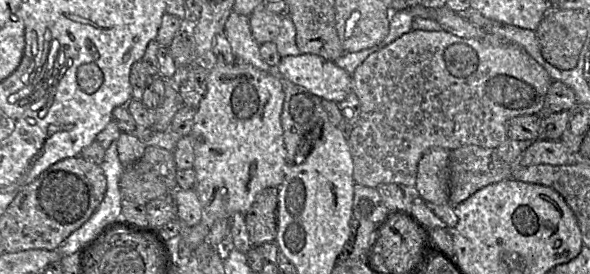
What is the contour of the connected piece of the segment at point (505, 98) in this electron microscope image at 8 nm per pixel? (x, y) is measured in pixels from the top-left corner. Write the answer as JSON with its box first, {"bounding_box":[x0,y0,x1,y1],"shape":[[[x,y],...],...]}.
{"bounding_box":[348,30,552,188],"shape":[[[411,30],[402,35],[380,51],[370,55],[361,63],[352,75],[352,91],[360,102],[360,116],[348,131],[348,143],[353,160],[353,179],[356,184],[376,188],[383,184],[403,184],[415,186],[417,166],[422,156],[432,148],[443,148],[448,151],[466,145],[475,145],[485,149],[496,149],[508,137],[506,123],[517,116],[540,115],[545,102],[545,97],[552,79],[546,70],[538,64],[523,48],[510,43],[491,33],[486,33],[484,38],[462,38],[451,33],[441,31]]]}

